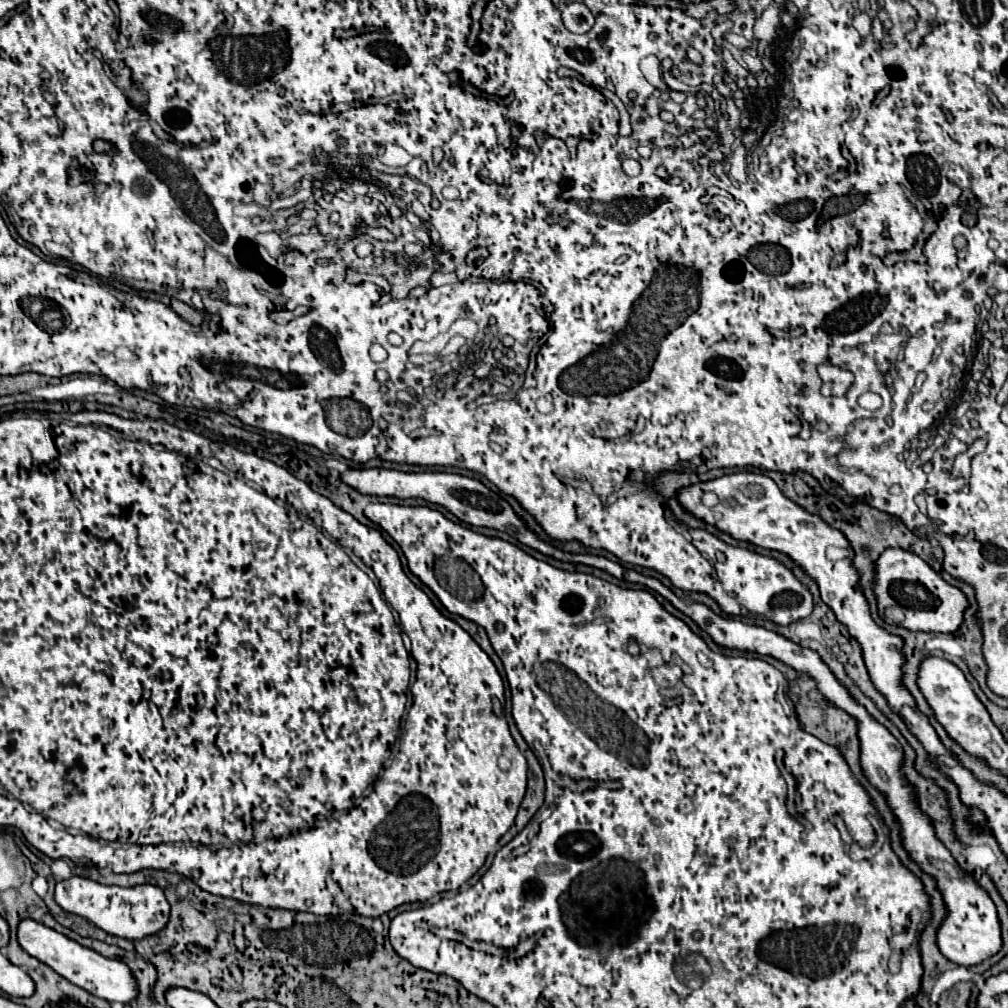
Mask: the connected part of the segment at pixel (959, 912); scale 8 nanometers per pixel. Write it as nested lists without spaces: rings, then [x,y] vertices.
[[[930,873],[930,875],[936,877],[948,907],[948,917],[944,919],[938,931],[938,947],[942,955],[964,967],[978,965],[984,959],[996,955],[1002,949],[1002,927],[998,919],[998,909],[992,897],[986,893],[986,889],[982,889],[970,875],[966,875],[966,883],[956,877],[948,877],[944,873]]]

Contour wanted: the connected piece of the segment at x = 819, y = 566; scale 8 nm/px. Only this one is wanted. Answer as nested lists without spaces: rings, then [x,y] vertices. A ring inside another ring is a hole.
[[[734,473],[734,475],[724,475],[720,479],[714,479],[714,481],[698,483],[698,485],[682,489],[678,493],[678,499],[684,505],[684,509],[690,511],[692,515],[704,519],[706,523],[718,527],[724,533],[730,533],[734,539],[750,541],[754,545],[786,553],[810,577],[814,577],[818,587],[820,587],[822,601],[836,613],[836,619],[842,625],[846,625],[850,635],[862,645],[866,669],[868,669],[870,679],[876,685],[876,689],[888,699],[890,707],[902,715],[902,719],[906,721],[910,731],[920,739],[924,748],[928,749],[928,753],[931,755],[949,753],[946,747],[940,743],[932,725],[928,723],[928,717],[918,711],[918,705],[916,705],[916,699],[912,697],[912,693],[902,683],[904,639],[900,639],[898,635],[892,635],[886,629],[882,629],[880,625],[876,625],[876,621],[870,615],[868,599],[860,587],[860,575],[856,575],[852,561],[836,561],[834,563],[826,557],[826,549],[830,545],[836,545],[836,543],[850,545],[846,535],[840,529],[824,523],[824,519],[820,519],[818,515],[808,513],[806,509],[802,509],[800,505],[790,501],[780,491],[780,487],[770,477],[766,477],[762,473]],[[706,493],[716,493],[718,503],[712,507],[704,505]],[[912,709],[916,709],[916,715],[912,715],[914,713]],[[904,711],[908,711],[908,715]]]

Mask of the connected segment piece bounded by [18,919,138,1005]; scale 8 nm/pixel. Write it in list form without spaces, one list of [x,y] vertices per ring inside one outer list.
[[[24,919],[18,927],[18,941],[20,941],[22,949],[26,949],[32,957],[50,965],[56,973],[66,977],[70,983],[86,989],[88,993],[92,993],[100,999],[106,999],[108,1003],[132,1005],[138,997],[136,977],[134,977],[134,973],[130,971],[130,967],[126,963],[102,957],[100,953],[96,953],[88,947],[82,947],[80,943],[68,939],[66,935],[62,935],[62,933],[42,925],[42,923],[36,923],[32,919]]]

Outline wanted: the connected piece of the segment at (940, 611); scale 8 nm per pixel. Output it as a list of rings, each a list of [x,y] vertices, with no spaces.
[[[886,549],[876,561],[876,587],[880,615],[890,625],[900,625],[910,631],[928,633],[956,633],[964,623],[964,611],[968,607],[966,595],[944,583],[936,571],[924,563],[916,553],[904,549]]]

